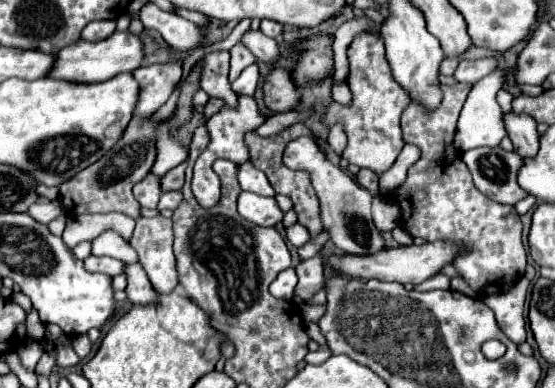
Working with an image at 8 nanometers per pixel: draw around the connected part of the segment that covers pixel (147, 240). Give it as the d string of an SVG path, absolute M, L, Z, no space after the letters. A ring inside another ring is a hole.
M160 214L154 218L138 218L130 238L132 248L138 252L138 262L158 294L168 294L178 286L172 238L172 222Z

